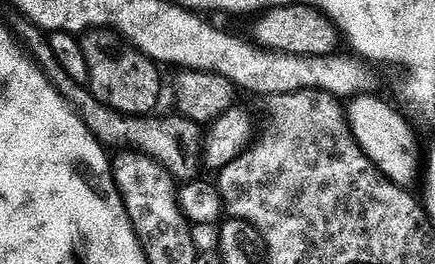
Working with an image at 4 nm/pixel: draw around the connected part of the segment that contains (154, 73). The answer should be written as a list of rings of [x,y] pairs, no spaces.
[[[93,29],[82,34],[81,44],[85,63],[89,63],[87,85],[98,101],[124,115],[151,115],[158,110],[155,108],[163,93],[163,81],[159,78],[161,69],[156,62],[109,29]]]

